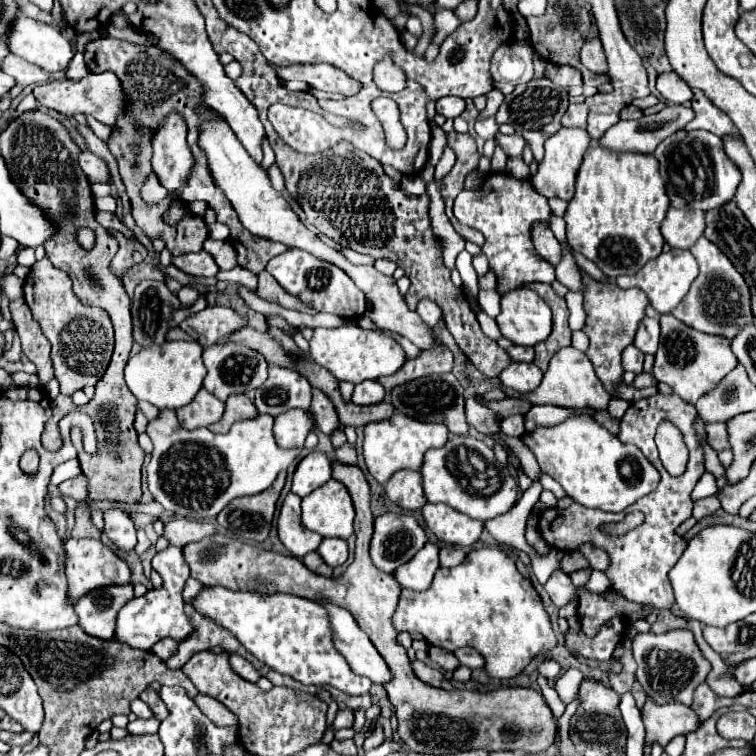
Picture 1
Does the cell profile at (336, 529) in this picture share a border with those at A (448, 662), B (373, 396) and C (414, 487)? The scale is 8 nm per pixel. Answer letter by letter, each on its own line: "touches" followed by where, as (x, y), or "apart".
A: apart
B: apart
C: apart

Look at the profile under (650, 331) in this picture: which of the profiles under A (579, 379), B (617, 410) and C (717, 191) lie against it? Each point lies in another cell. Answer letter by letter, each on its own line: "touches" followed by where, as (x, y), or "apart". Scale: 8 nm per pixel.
A: apart
B: apart
C: apart

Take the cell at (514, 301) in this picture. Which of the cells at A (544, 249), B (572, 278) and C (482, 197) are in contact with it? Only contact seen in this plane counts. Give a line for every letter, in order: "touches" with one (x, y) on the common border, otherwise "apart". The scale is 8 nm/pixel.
A: apart
B: apart
C: touches (511, 290)

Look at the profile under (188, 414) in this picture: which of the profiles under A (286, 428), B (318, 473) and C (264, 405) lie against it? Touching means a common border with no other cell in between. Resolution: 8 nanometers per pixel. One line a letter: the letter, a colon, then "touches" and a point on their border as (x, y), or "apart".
A: apart
B: apart
C: apart

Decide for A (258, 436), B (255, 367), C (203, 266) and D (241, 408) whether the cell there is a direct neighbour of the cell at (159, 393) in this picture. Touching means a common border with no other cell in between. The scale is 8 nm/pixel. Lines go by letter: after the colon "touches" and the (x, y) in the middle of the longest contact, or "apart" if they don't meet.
A: touches (168, 408)
B: touches (204, 366)
C: apart
D: apart

